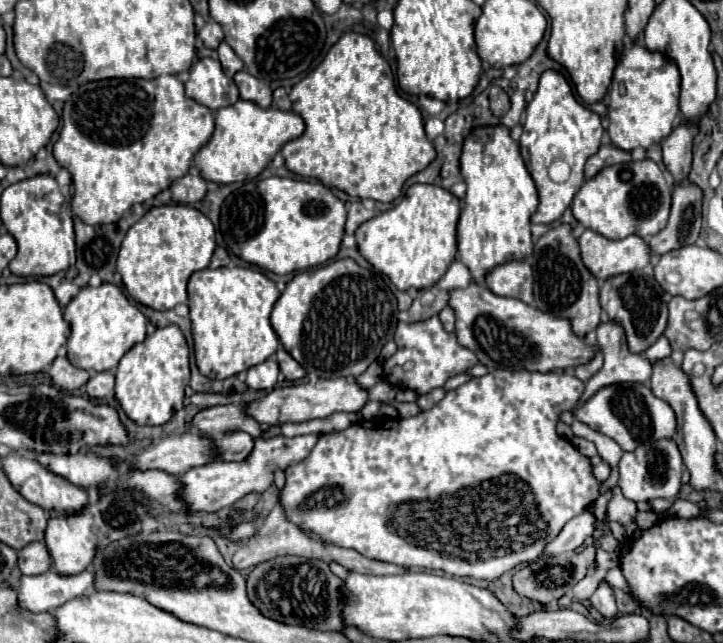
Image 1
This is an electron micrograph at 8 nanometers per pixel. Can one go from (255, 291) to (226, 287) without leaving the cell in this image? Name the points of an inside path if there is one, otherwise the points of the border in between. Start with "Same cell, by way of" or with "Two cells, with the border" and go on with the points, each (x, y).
Same cell, by way of (240, 287)

